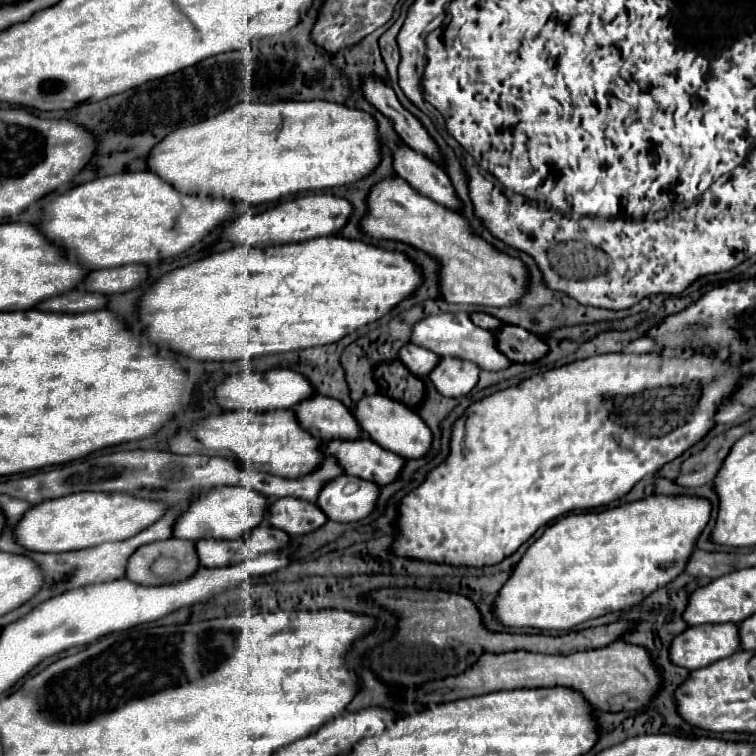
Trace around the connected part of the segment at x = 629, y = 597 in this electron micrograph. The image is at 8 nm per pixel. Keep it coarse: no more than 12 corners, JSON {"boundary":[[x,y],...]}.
{"boundary":[[709,500],[551,524],[493,602],[571,630],[683,574]]}

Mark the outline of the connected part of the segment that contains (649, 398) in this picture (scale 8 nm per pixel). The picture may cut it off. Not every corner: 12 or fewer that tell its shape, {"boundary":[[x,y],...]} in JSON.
{"boundary":[[601,354],[475,404],[391,552],[493,566],[713,426],[731,360]]}

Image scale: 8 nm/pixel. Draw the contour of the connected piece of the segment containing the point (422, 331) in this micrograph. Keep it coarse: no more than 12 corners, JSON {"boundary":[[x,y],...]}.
{"boundary":[[465,312],[435,314],[411,328],[413,344],[437,356],[505,370],[491,332]]}

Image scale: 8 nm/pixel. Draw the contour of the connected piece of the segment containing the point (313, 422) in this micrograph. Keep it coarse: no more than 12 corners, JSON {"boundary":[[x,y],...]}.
{"boundary":[[317,394],[295,408],[317,440],[361,438],[355,416]]}

